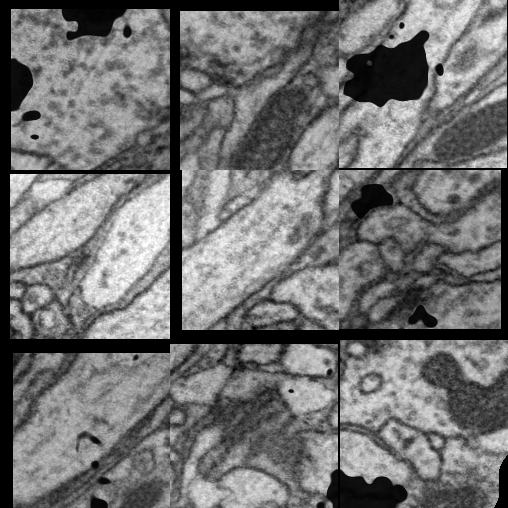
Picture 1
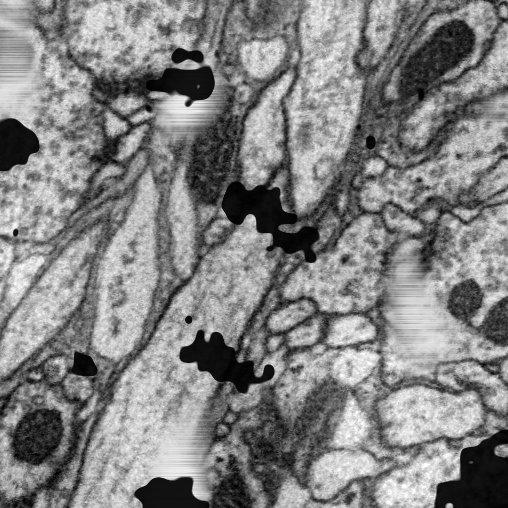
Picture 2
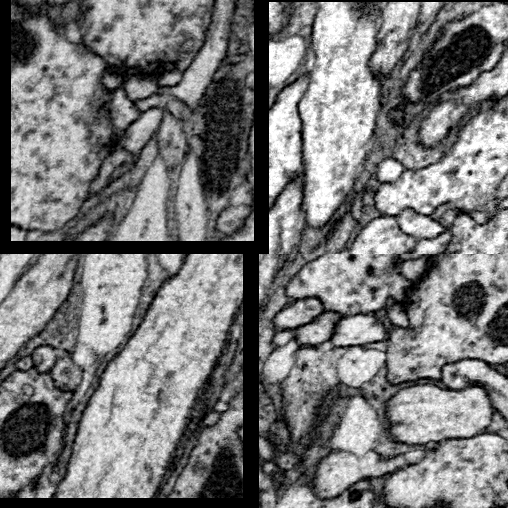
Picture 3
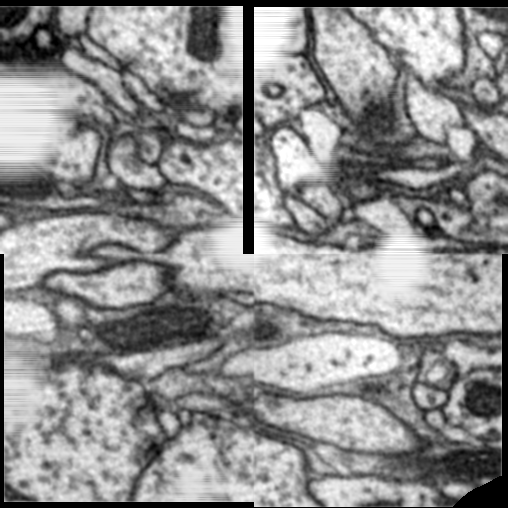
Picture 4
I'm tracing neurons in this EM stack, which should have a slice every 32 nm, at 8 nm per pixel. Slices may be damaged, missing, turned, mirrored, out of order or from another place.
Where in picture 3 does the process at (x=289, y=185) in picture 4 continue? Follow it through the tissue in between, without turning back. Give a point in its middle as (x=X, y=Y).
(x=357, y=329)

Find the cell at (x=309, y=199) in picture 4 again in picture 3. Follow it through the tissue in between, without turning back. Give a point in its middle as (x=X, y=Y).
(x=320, y=331)

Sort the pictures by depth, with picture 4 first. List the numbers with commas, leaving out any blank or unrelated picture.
4, 1, 2, 3

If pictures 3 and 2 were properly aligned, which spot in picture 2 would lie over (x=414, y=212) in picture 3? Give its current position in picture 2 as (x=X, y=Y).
(x=399, y=210)

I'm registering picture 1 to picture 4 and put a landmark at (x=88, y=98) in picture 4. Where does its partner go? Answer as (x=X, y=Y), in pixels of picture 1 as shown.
(x=470, y=235)

